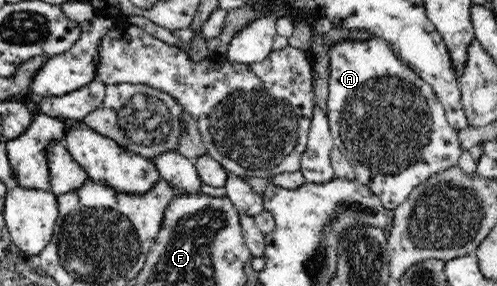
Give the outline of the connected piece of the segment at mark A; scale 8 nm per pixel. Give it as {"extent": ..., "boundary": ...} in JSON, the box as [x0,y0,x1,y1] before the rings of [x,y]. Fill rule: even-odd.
{"extent":[328,37,463,210],"boundary":[[[371,37],[366,40],[356,41],[356,39],[347,39],[340,42],[332,43],[328,48],[329,58],[329,76],[328,76],[328,116],[329,129],[333,137],[335,147],[342,150],[345,158],[352,165],[356,172],[356,179],[371,189],[384,205],[384,208],[394,210],[399,204],[402,204],[411,194],[412,190],[426,182],[430,176],[440,174],[442,170],[450,169],[452,165],[458,165],[459,159],[463,154],[460,140],[458,140],[457,130],[448,123],[445,116],[445,109],[442,107],[440,99],[436,96],[434,89],[418,73],[414,72],[411,67],[402,62],[398,55],[394,53],[390,43],[382,37]]]}

